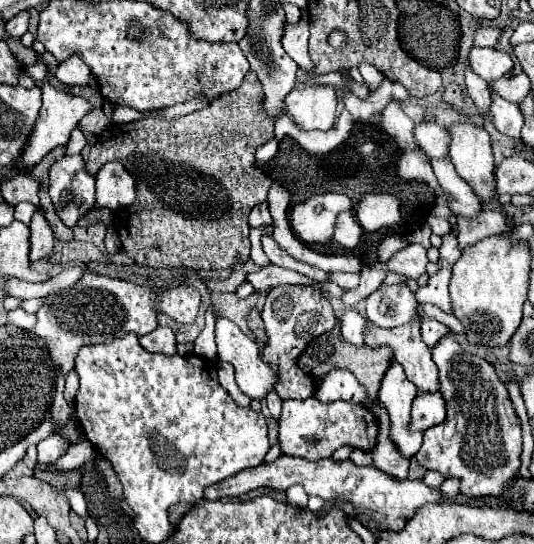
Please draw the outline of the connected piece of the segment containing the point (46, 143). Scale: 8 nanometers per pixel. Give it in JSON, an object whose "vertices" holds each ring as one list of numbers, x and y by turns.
{"vertices":[[48,83,42,87,42,99,44,101,42,101,42,109,40,109,38,121,36,121,36,125,34,125,34,129,32,129,28,141,26,141,26,145,22,149,22,155,20,155,22,167,34,167,50,149,54,149,58,145,66,145,68,139,70,139,72,129,76,127,76,123,90,109,90,103,86,99,74,97,74,95,70,95,66,91,58,91,52,85,48,85]]}

